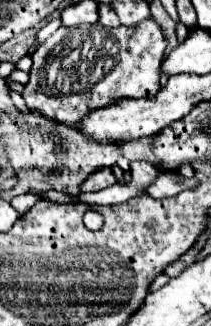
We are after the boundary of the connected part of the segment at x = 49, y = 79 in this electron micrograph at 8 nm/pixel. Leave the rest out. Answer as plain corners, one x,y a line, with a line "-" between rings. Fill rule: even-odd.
145,19
135,27
105,29
101,23
81,25
73,29
59,27
33,55
33,67
29,73
29,83
21,93
31,111
39,111
49,119
65,125
79,125
81,119
101,107
109,107
121,99
155,97
159,91
159,69
165,57
167,39
155,19

